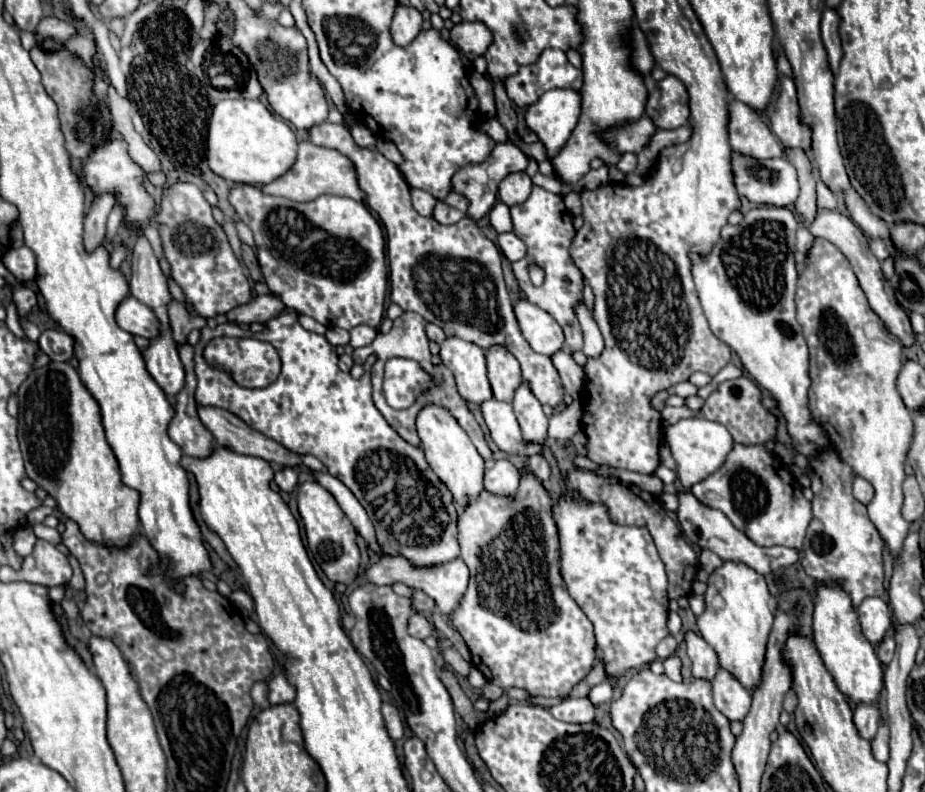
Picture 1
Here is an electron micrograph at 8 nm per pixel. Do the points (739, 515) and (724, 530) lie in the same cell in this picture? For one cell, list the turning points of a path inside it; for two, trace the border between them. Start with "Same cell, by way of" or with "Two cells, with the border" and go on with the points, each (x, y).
Two cells, with the border (690, 490), (698, 498), (698, 501), (701, 501), (704, 505), (722, 511), (732, 521), (734, 527), (745, 533), (756, 545), (762, 547), (784, 547)

